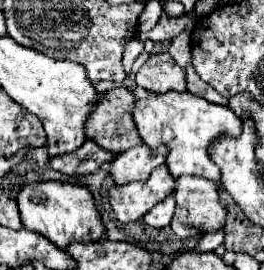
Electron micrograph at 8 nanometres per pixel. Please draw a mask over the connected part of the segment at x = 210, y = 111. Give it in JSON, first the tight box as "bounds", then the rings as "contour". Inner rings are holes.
{"bounds":[131,87,241,183],"contour":[[[135,87],[131,93],[135,95],[133,121],[137,123],[139,135],[143,137],[143,143],[147,143],[151,149],[159,145],[165,145],[169,149],[167,167],[171,175],[175,179],[181,175],[197,175],[221,183],[221,173],[217,165],[209,159],[207,147],[213,139],[217,139],[223,133],[237,137],[237,133],[241,133],[241,117],[237,117],[229,107],[209,103],[197,95],[191,95],[189,91],[169,91],[157,95],[149,93],[147,89]]]}

